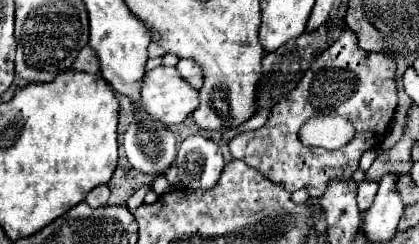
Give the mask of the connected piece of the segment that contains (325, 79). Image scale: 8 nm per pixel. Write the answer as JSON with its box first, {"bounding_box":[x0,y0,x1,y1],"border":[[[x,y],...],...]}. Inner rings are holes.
{"bounding_box":[228,28,398,198],"border":[[[344,28],[336,44],[310,64],[298,88],[272,110],[268,122],[258,130],[238,134],[228,144],[232,158],[258,168],[272,180],[284,184],[290,192],[306,186],[310,198],[324,196],[332,180],[350,180],[352,172],[358,168],[360,156],[370,148],[378,148],[388,134],[398,104],[394,72],[396,62],[390,56],[362,50],[356,32]],[[316,116],[342,116],[350,120],[356,130],[354,138],[340,150],[306,146],[300,140],[300,128]]]}

